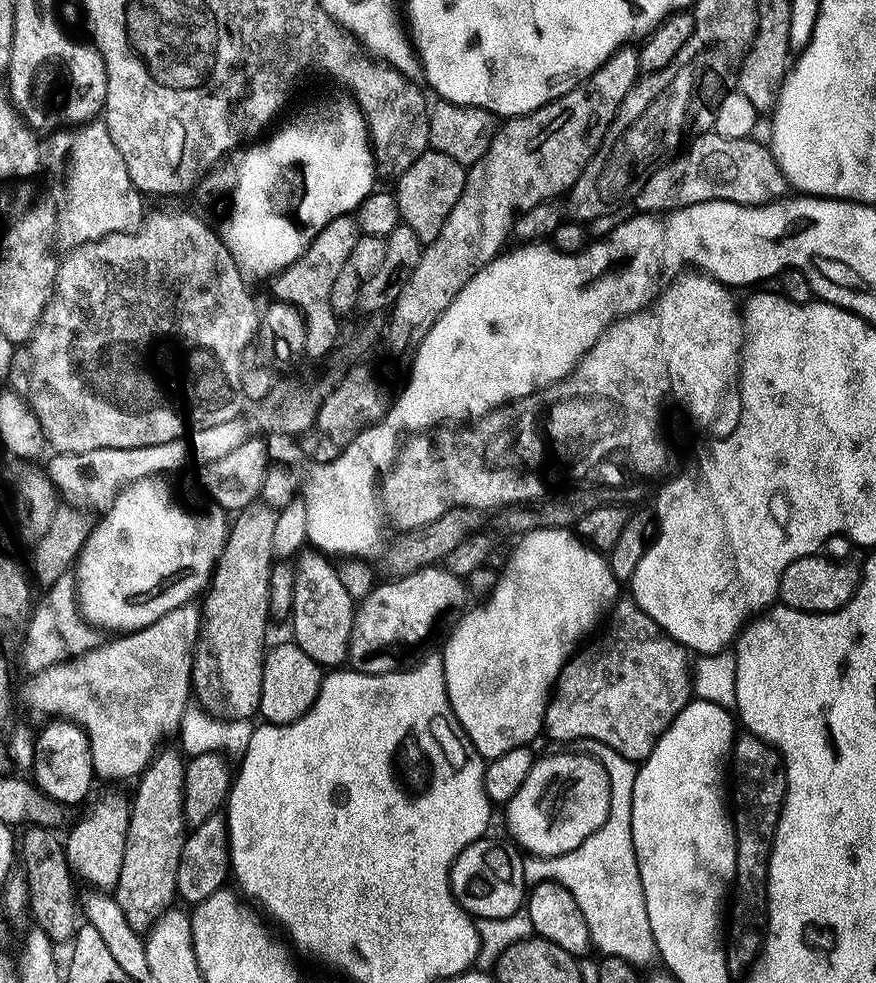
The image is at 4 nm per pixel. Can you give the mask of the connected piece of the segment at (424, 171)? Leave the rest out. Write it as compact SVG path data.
M429 148L397 177L394 195L398 202L401 221L414 230L420 241L428 243L437 240L446 218L461 197L466 176L467 169L462 164L454 162L440 151Z

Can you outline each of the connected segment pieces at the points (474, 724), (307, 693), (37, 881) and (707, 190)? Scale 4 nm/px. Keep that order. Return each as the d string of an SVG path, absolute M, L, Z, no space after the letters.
M538 528L535 532L527 533L521 540L524 541L513 550L512 557L509 558L508 565L505 566L504 573L501 574L500 581L497 582L496 589L492 592L492 597L481 608L476 608L473 612L465 611L455 621L455 624L457 623L456 629L449 634L448 641L444 644L444 652L442 651L444 690L448 695L448 705L452 708L452 715L459 731L463 733L467 743L474 749L475 755L481 758L500 756L516 747L528 746L533 743L531 740L535 738L537 733L541 733L544 724L545 704L549 701L550 693L557 681L557 676L564 668L564 664L572 656L577 645L592 632L590 631L591 628L596 623L598 623L597 625L601 623L602 617L618 599L616 576L612 573L611 566L604 561L607 559L591 544L585 544L575 531L566 528Z
M295 642L287 643L276 644L273 648L271 645L264 654L258 716L269 724L293 724L306 715L318 698L318 690L325 677L320 665L310 658L310 654L306 654L306 650L299 648Z
M32 826L28 828L24 841L18 844L18 864L28 883L28 910L35 927L41 928L49 940L59 942L71 941L78 927L78 902L72 894L73 873L68 867L68 859L64 856L64 845L55 840L49 829Z
M709 130L700 133L679 155L651 175L637 194L634 206L646 214L663 214L707 200L769 204L771 200L781 199L789 188L788 179L782 174L767 143L759 144L756 138L722 138L716 131Z

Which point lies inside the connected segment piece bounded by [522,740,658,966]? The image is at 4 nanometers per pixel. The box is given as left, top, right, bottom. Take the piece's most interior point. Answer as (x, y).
(601, 874)

